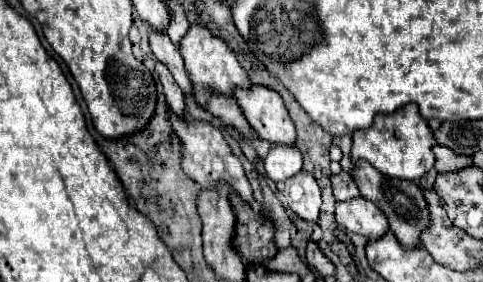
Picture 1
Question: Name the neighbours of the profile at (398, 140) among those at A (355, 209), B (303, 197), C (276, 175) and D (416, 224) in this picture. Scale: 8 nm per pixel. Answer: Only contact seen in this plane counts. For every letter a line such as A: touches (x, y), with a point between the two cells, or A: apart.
A: apart
B: apart
C: apart
D: touches (384, 174)

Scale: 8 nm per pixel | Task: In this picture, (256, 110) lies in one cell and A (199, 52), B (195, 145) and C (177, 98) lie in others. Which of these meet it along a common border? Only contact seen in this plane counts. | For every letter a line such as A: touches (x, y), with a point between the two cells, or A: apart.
A: touches (241, 88)
B: apart
C: apart

